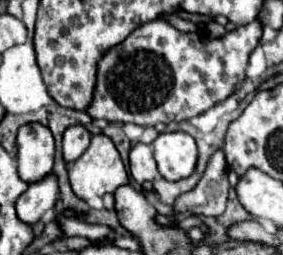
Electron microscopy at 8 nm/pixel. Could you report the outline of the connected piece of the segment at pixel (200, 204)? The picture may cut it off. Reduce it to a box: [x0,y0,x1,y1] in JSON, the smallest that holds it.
[158,149,230,223]

